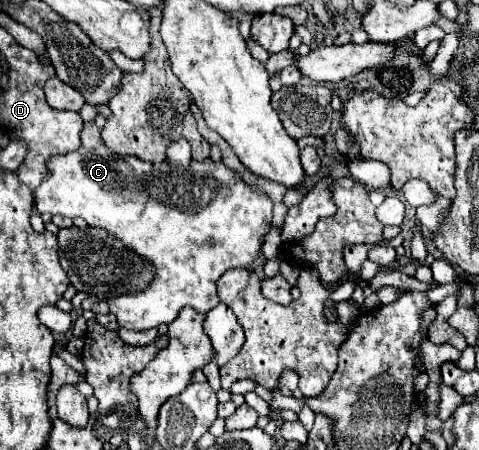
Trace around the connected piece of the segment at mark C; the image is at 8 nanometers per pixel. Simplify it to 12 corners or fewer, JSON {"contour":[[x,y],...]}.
{"contour":[[94,122],[50,158],[40,214],[154,266],[106,300],[128,330],[220,302],[272,200],[222,160],[116,156]]}

